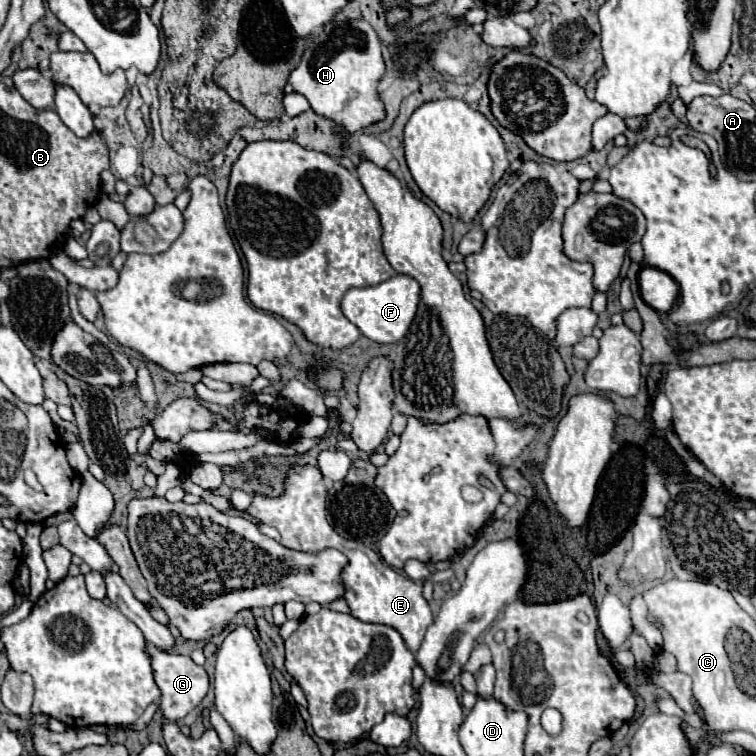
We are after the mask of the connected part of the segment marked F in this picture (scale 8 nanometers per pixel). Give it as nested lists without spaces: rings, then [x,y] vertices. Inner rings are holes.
[[[397,274],[377,286],[351,288],[343,296],[341,310],[363,332],[363,336],[367,336],[379,344],[393,344],[393,342],[399,342],[407,334],[407,330],[415,318],[419,298],[421,298],[419,282],[413,280],[411,276]]]

